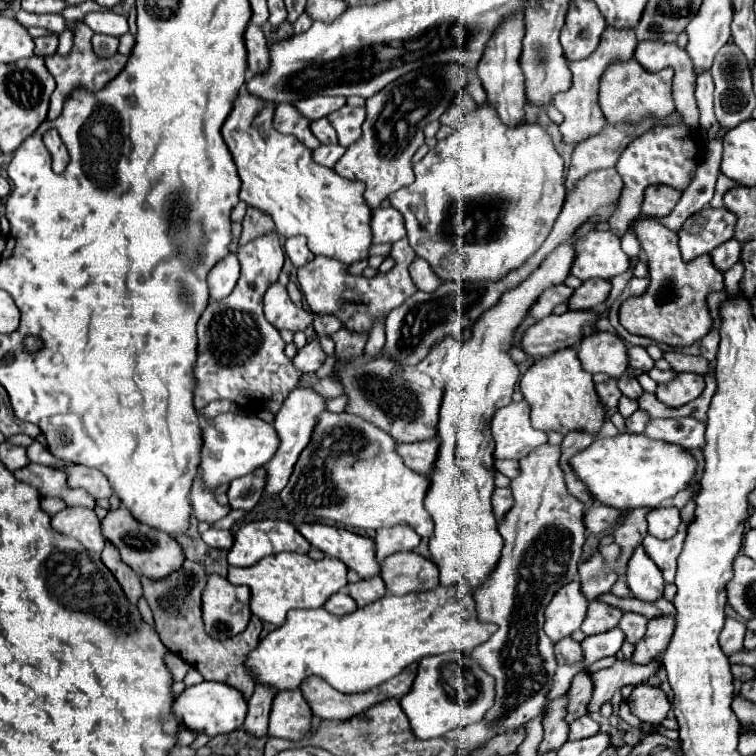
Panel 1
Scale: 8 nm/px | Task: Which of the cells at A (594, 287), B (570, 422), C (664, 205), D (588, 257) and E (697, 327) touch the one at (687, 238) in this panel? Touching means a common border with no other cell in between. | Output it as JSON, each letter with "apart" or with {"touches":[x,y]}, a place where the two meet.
{"A":"apart","B":"apart","C":"apart","D":"apart","E":{"touches":[681,252]}}

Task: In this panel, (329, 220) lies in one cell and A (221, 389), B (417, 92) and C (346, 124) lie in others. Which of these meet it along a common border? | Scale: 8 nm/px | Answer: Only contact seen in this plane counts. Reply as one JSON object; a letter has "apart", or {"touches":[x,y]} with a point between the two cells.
{"A":{"touches":[277,234]},"B":{"touches":[359,181]},"C":"apart"}

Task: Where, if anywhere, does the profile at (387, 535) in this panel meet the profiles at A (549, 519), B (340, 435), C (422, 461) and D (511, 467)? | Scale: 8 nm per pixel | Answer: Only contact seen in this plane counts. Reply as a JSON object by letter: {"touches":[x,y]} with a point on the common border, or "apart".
{"A":"apart","B":{"touches":[402,523]},"C":"apart","D":"apart"}

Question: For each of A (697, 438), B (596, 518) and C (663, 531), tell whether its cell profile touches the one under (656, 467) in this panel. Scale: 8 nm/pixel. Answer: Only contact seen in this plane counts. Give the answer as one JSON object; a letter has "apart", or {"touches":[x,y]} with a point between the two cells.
{"A":{"touches":[668,441]},"B":{"touches":[610,506]},"C":{"touches":[660,506]}}

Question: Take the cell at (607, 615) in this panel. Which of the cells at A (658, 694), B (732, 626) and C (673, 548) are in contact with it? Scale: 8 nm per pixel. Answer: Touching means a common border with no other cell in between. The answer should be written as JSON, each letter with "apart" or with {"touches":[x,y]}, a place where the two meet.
{"A":"apart","B":"apart","C":"apart"}

